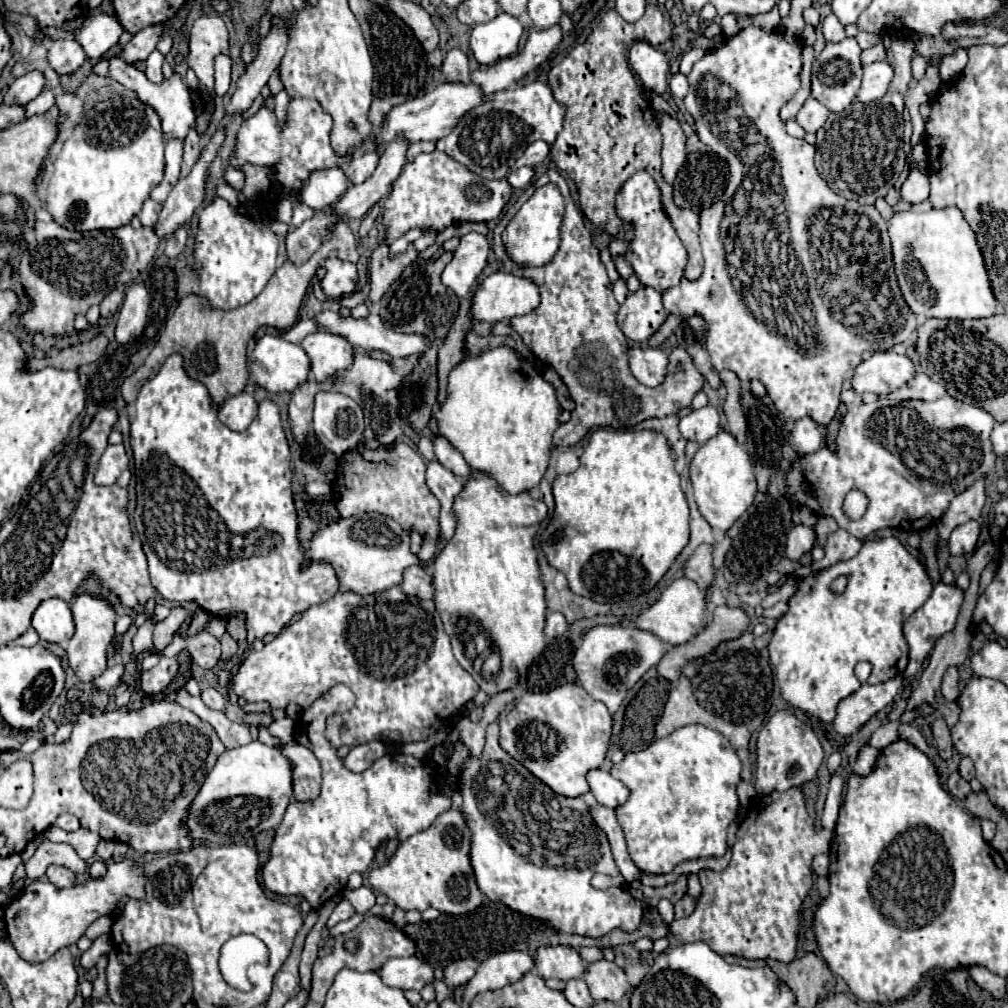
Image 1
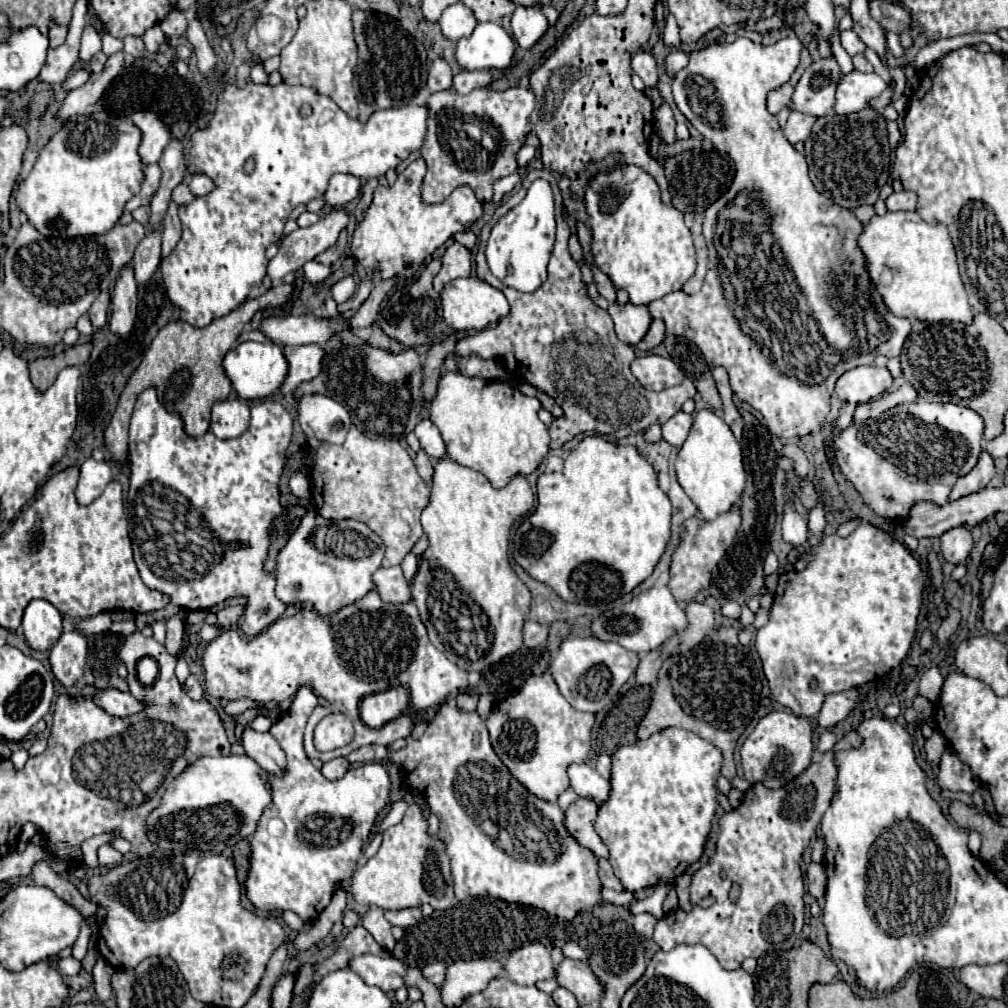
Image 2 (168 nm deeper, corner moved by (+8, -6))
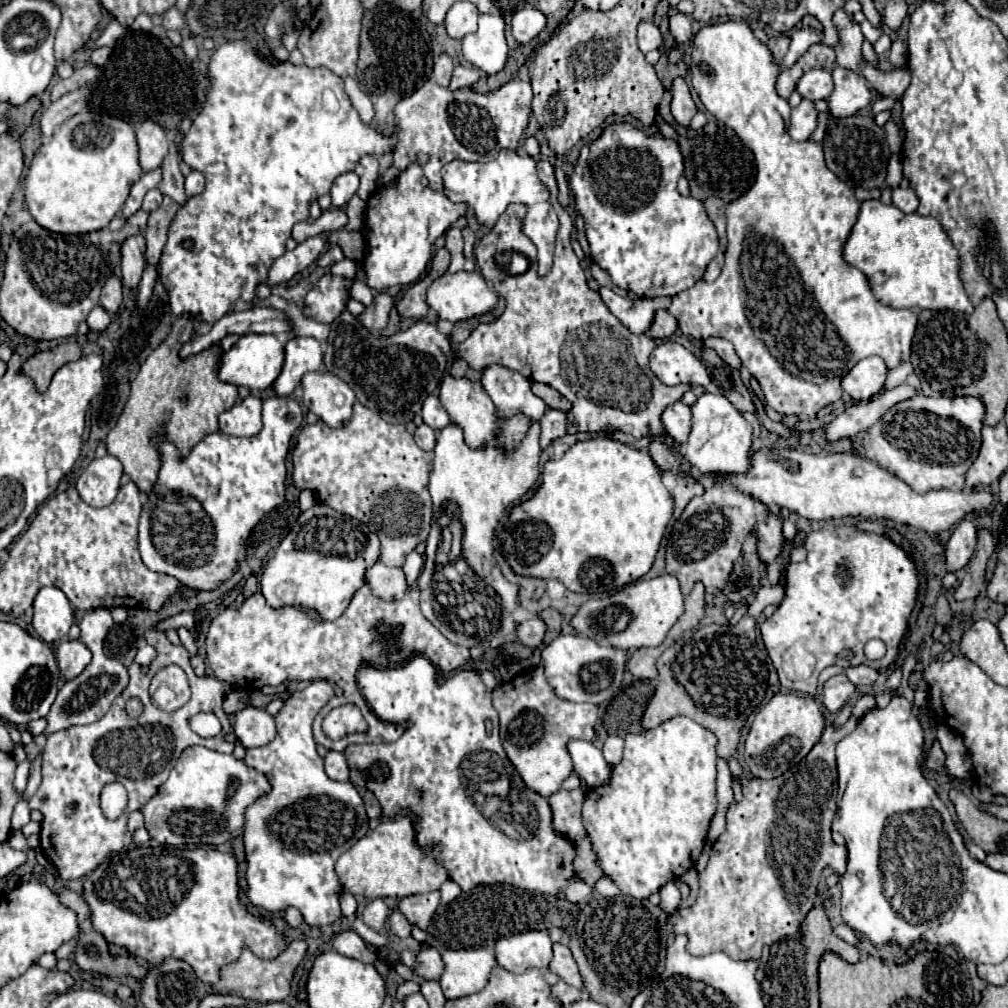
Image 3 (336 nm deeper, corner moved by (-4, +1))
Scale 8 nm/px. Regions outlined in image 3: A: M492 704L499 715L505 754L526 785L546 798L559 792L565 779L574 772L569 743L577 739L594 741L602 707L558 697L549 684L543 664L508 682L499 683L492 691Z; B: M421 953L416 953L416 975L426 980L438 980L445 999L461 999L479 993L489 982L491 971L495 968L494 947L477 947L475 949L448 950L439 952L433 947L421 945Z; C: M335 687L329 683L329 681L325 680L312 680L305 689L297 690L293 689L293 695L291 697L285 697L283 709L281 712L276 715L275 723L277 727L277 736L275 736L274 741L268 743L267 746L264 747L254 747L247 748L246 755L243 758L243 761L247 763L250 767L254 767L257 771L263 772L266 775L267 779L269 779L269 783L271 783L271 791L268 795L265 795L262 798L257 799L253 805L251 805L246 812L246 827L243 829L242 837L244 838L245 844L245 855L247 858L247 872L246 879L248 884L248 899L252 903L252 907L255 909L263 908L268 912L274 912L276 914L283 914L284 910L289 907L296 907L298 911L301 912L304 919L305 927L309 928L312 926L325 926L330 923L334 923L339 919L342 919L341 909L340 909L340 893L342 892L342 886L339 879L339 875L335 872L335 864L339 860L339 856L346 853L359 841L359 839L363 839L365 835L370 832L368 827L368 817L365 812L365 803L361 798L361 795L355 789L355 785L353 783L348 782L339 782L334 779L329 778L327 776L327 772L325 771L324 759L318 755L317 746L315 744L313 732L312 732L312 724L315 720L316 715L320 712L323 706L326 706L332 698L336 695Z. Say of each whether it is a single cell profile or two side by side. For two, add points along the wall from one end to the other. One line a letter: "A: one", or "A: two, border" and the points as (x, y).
A: one
B: two, border (442, 952), (441, 957), (444, 969), (437, 979)
C: one

